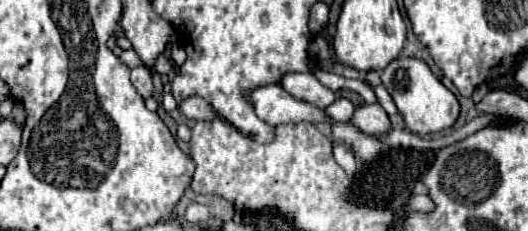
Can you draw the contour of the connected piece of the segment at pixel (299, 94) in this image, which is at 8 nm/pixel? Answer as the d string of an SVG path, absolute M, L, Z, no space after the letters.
M287 72L281 76L279 86L295 100L303 100L319 108L325 108L335 100L335 94L327 86L323 86L311 72Z

